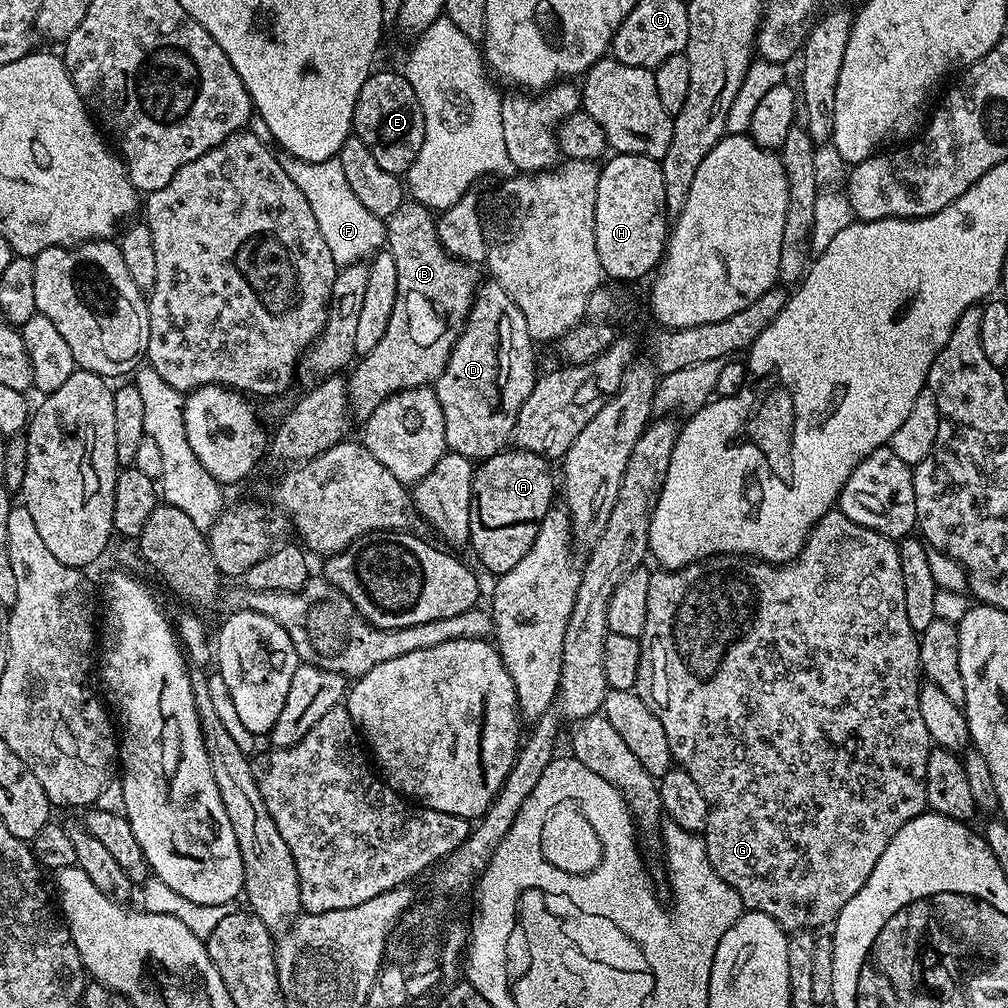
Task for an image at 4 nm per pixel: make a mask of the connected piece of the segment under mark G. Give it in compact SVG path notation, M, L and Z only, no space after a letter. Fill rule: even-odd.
M839 510L828 512L818 523L808 532L808 537L804 539L802 550L790 562L785 564L767 564L765 560L758 560L750 556L710 556L707 560L697 560L694 564L687 564L685 568L674 568L671 570L656 570L652 572L650 578L650 591L646 598L646 626L644 633L638 637L640 642L640 661L638 662L638 678L634 689L636 695L650 706L650 710L662 722L662 730L666 730L666 742L670 742L670 754L673 761L679 767L694 778L698 785L698 790L702 790L702 798L706 798L708 803L708 817L706 826L702 833L702 839L706 846L706 854L710 858L710 866L738 894L738 898L743 902L745 909L770 914L774 922L778 922L784 927L785 932L795 934L805 930L820 930L823 924L831 925L835 921L836 915L862 890L866 878L878 866L878 858L890 846L894 834L906 826L915 816L924 815L928 808L926 798L926 762L930 758L934 747L930 738L930 730L926 730L926 722L922 722L922 713L918 710L918 694L922 683L922 673L920 671L920 642L918 633L910 626L910 621L906 619L906 590L902 590L902 562L898 558L897 541L889 536L878 534L866 526L858 526L846 514Z

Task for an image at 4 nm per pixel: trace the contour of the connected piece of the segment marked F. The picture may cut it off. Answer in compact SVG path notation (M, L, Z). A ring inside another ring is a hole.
M284 154L280 156L280 165L286 174L290 174L290 178L294 178L298 190L306 194L306 202L310 202L310 210L314 210L318 230L322 230L322 238L326 238L326 247L330 249L330 254L334 254L337 266L367 261L385 247L385 221L370 214L370 210L358 202L354 190L350 190L350 182L346 182L346 173L342 171L340 159L306 162Z

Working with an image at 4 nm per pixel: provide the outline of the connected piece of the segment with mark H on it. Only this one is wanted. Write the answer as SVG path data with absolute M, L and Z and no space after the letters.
M616 154L611 158L613 160L603 161L598 178L598 202L594 202L594 242L598 246L598 262L601 273L609 281L640 280L647 272L648 275L655 273L664 259L670 235L662 163L645 156Z

